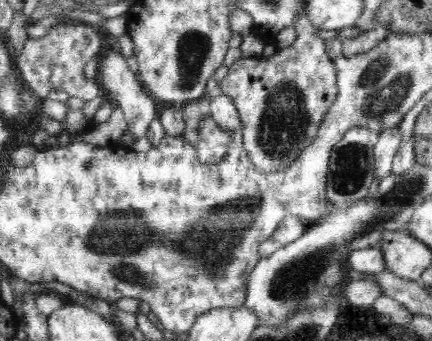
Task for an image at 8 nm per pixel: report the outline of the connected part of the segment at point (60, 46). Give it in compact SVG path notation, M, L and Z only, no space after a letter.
M65 22L36 39L26 39L17 62L20 79L32 93L42 99L56 87L84 102L96 99L105 93L99 79L86 79L84 67L100 55L100 43L102 37L89 24L77 22Z

